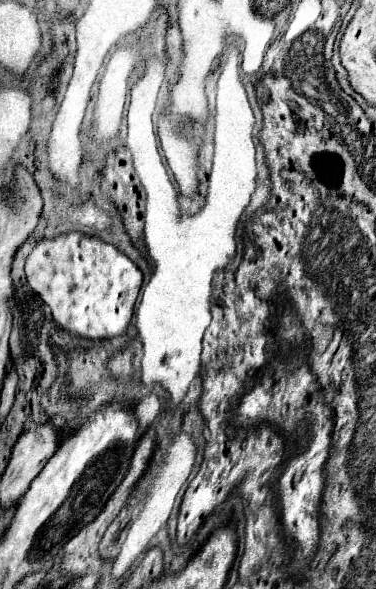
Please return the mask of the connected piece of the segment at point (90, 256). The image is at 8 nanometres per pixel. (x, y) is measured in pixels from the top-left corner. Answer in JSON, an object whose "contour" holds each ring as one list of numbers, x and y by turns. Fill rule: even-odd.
{"contour":[[83,232,41,240,27,258,27,280,33,292,51,308,57,324,83,338,105,340,123,334,131,322,143,272,115,246]]}

